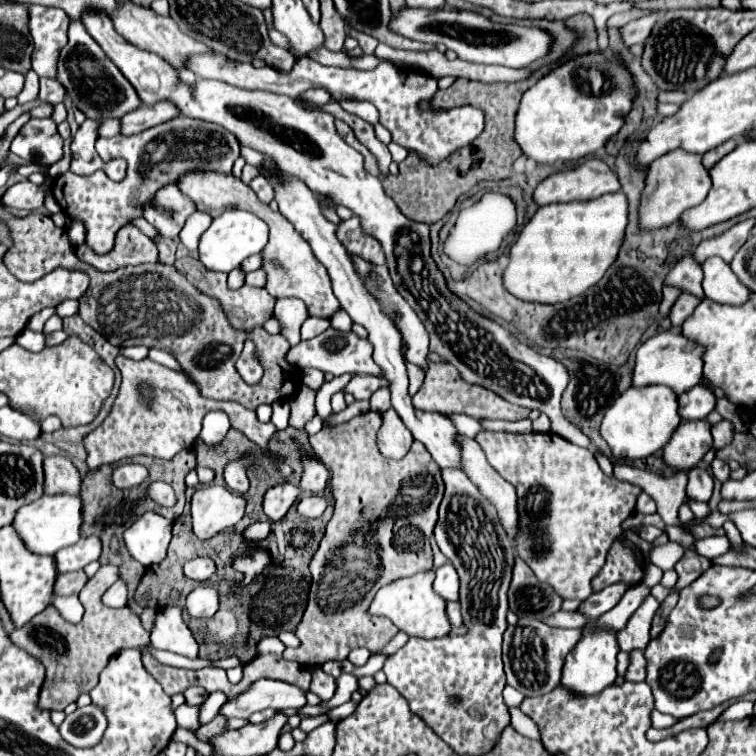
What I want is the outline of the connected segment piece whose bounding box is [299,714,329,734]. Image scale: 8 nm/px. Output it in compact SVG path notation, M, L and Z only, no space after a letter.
M321 714L318 716L307 716L303 718L300 722L299 727L308 734L310 731L314 730L316 727L329 721L329 717L326 714Z

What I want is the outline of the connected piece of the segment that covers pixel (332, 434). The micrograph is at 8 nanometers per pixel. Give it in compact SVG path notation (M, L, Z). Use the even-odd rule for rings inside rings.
M368 411L344 425L324 427L320 433L310 437L314 455L330 471L334 515L326 525L324 539L310 561L312 583L308 605L294 631L300 645L284 651L284 659L298 661L304 667L322 665L330 659L346 659L354 647L366 647L372 653L380 653L398 629L386 617L372 617L366 613L372 597L382 585L394 581L396 577L408 577L420 569L432 569L430 539L438 521L438 505L444 495L440 467L418 441L412 443L410 451L402 459L384 461L376 443L378 427L380 415ZM368 527L372 531L372 545L366 547L368 555L364 555L352 539L360 537L362 529ZM412 529L414 539L408 537L412 535ZM376 531L382 533L376 537ZM396 531L400 531L400 537L396 537ZM344 549L356 549L352 557L360 557L360 561L368 561L368 565L348 565Z

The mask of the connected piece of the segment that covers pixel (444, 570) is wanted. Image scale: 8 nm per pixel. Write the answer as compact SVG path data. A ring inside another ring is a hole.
M448 563L442 567L436 567L436 579L434 579L434 589L440 593L444 599L458 601L458 573L456 569Z

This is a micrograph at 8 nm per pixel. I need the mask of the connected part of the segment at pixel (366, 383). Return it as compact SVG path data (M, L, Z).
M358 375L342 391L352 393L356 399L370 399L370 395L382 385L388 385L382 377L378 379L378 377L370 377L370 375Z

